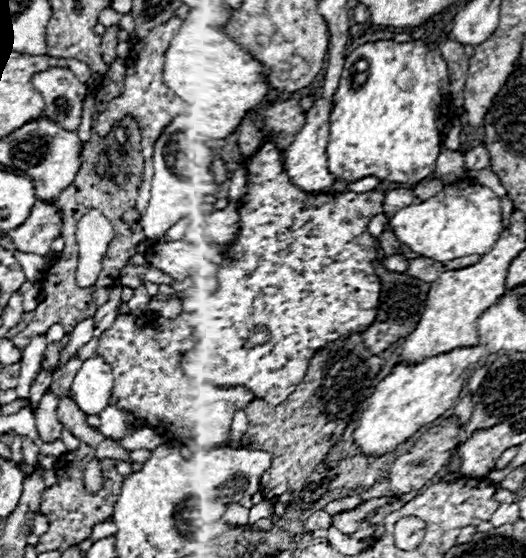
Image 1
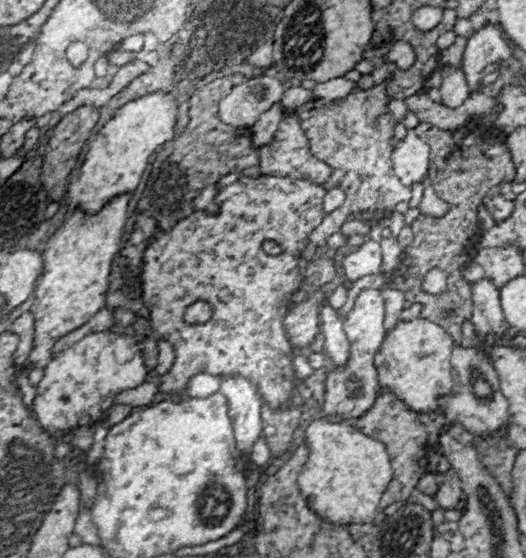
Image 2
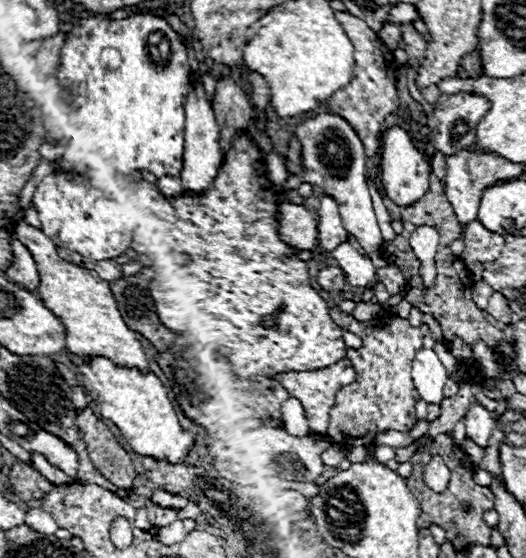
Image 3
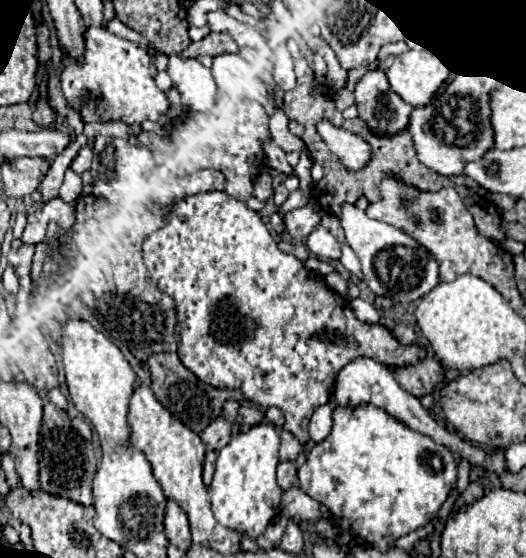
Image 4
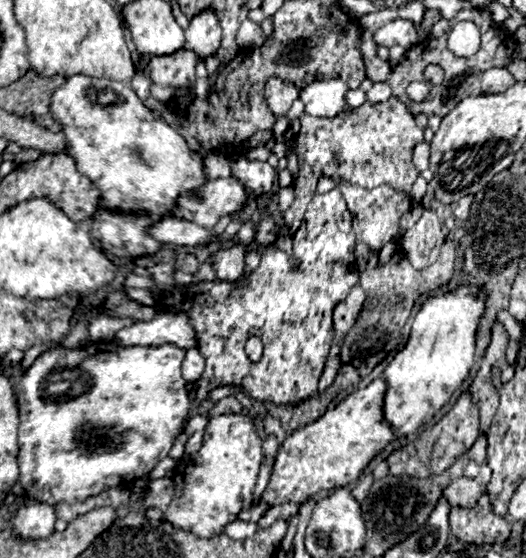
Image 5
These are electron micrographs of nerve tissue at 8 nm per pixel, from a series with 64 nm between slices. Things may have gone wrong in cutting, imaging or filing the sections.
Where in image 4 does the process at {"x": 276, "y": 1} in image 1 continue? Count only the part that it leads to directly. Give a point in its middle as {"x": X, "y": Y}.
{"x": 488, "y": 406}

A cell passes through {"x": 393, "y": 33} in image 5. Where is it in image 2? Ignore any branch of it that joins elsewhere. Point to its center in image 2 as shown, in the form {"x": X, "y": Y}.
{"x": 454, "y": 90}

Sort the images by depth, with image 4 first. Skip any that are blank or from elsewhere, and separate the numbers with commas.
4, 1, 3, 2, 5

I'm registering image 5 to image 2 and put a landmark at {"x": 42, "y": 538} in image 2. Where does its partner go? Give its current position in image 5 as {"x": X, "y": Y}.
{"x": 66, "y": 554}

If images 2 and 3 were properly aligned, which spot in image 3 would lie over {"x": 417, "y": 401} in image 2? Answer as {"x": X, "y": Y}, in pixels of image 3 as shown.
{"x": 393, "y": 128}

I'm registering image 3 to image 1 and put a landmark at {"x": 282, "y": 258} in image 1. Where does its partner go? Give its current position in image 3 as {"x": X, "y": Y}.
{"x": 232, "y": 254}

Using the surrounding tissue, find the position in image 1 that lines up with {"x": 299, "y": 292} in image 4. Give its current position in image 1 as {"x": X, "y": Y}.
{"x": 248, "y": 250}

